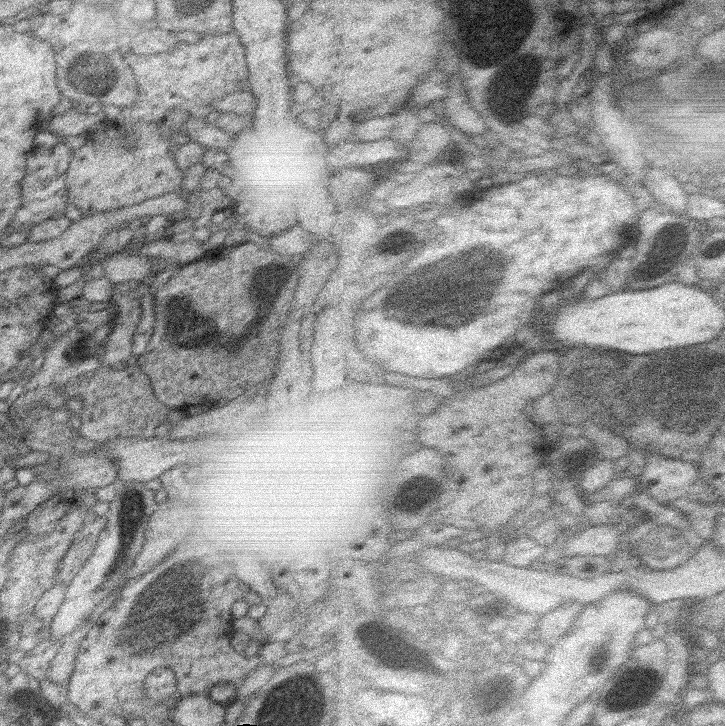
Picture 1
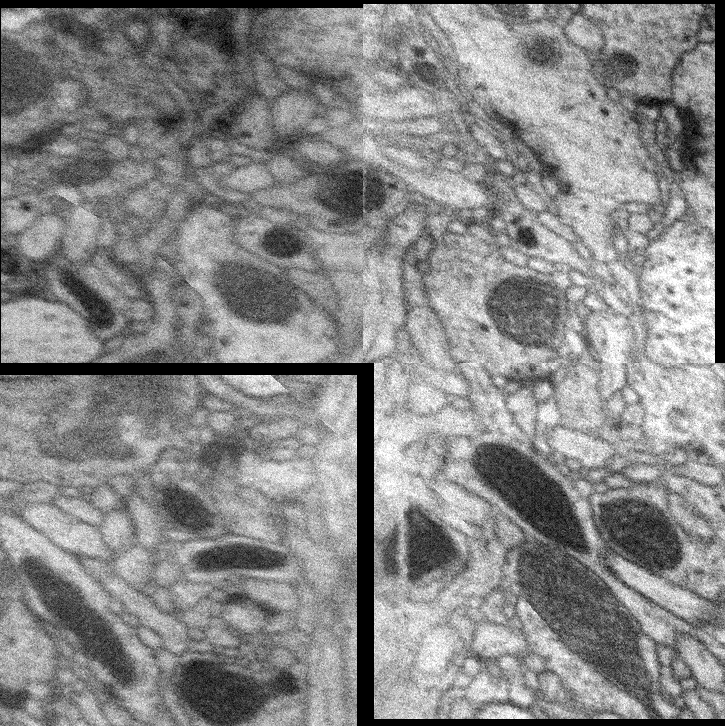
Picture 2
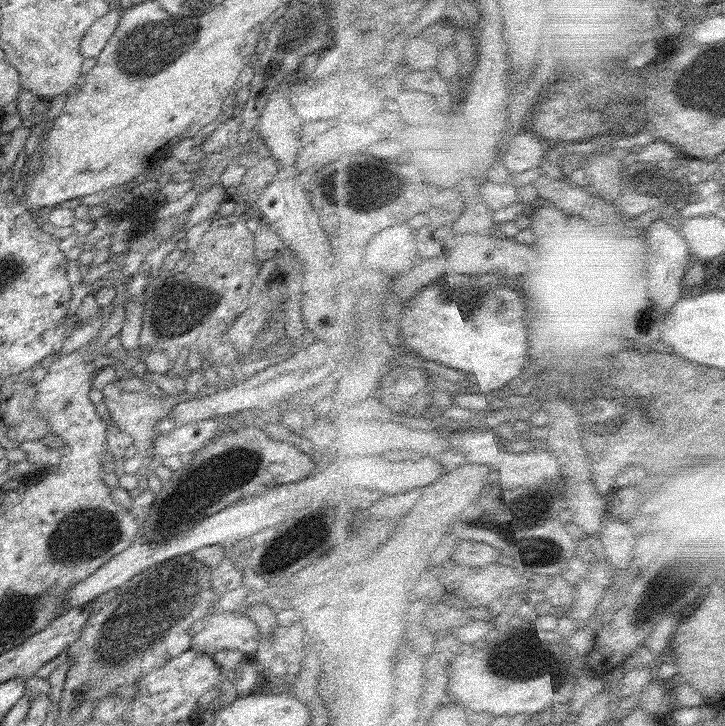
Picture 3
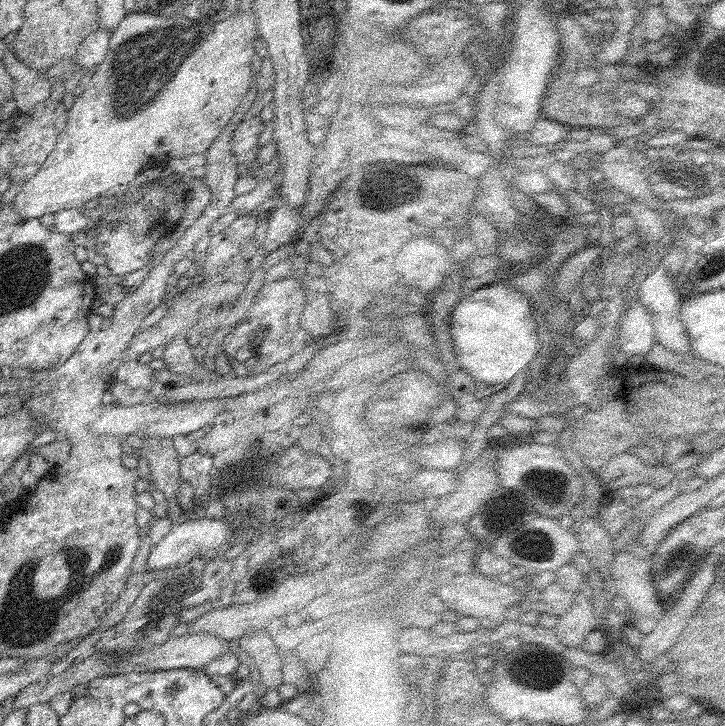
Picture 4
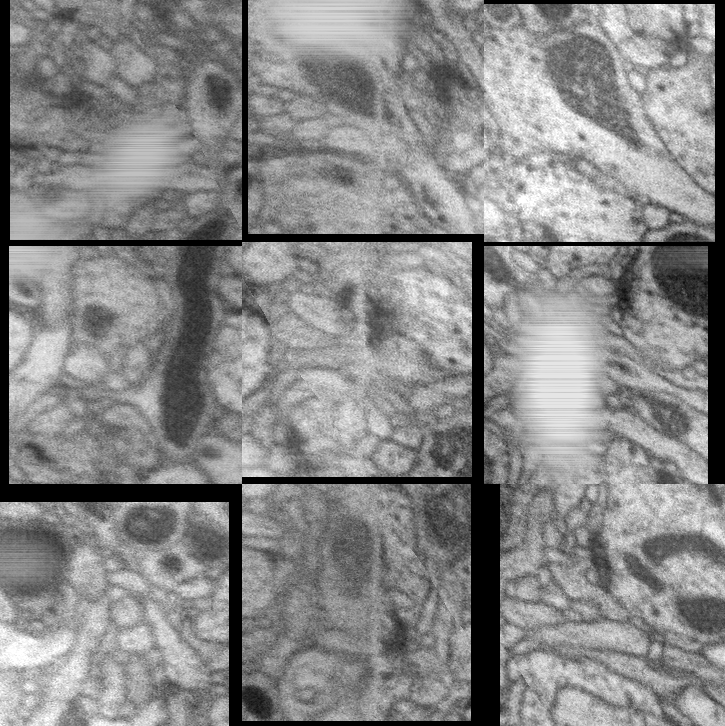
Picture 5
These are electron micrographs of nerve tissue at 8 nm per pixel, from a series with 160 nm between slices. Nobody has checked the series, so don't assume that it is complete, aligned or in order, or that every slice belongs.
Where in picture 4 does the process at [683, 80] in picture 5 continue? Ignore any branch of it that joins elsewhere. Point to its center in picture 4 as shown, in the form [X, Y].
[24, 149]

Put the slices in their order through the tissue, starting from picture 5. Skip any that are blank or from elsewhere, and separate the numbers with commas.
5, 4, 3, 2, 1

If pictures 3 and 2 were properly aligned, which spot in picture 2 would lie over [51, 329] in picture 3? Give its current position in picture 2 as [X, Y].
[650, 333]

